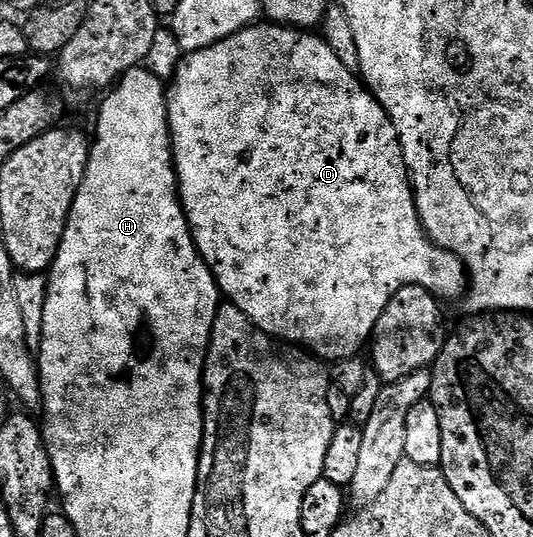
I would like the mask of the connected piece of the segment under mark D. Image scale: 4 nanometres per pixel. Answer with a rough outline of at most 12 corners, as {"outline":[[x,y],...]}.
{"outline":[[309,29],[190,51],[181,208],[222,296],[322,361],[429,240],[385,107]]}

